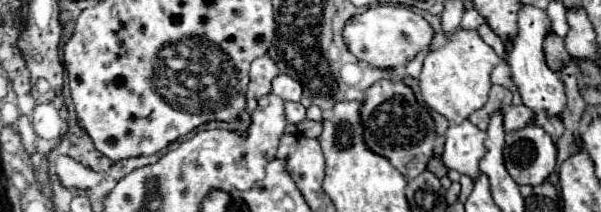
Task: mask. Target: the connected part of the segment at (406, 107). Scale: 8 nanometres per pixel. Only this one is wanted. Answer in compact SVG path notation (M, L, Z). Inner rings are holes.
M393 79L377 81L365 93L361 119L365 125L367 145L375 153L387 157L407 179L413 179L427 169L427 163L433 157L437 129L429 109L417 101L417 95L409 85Z

